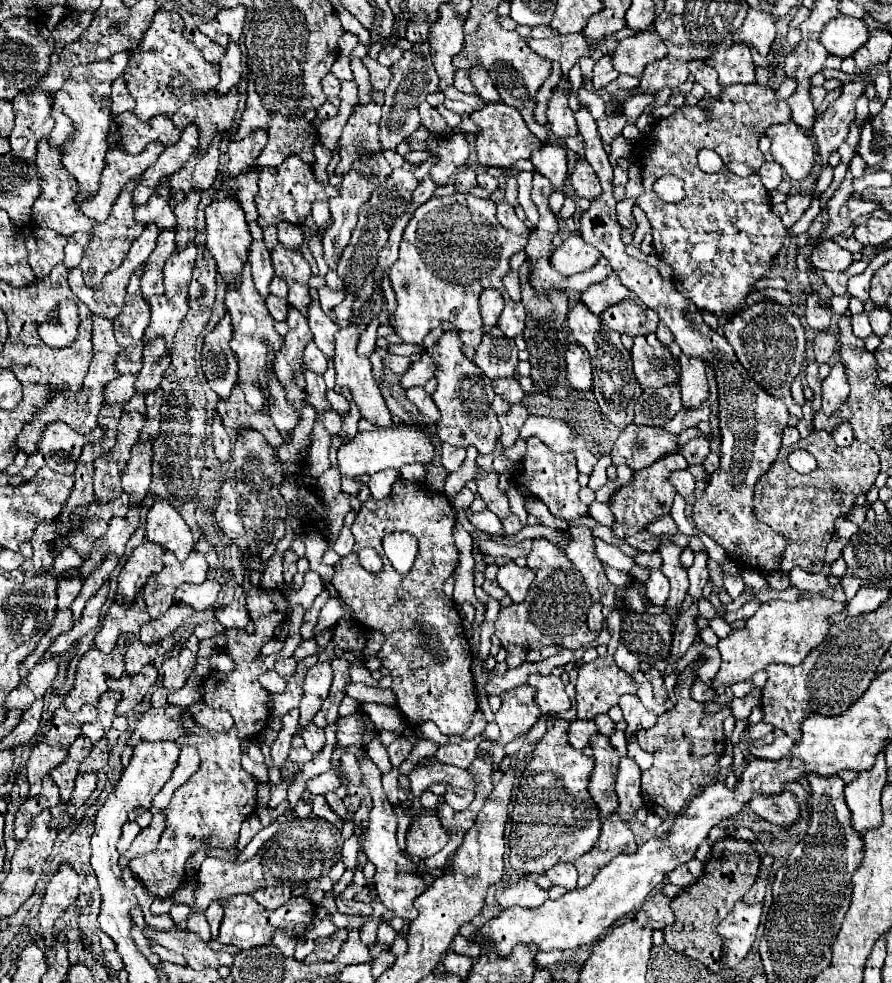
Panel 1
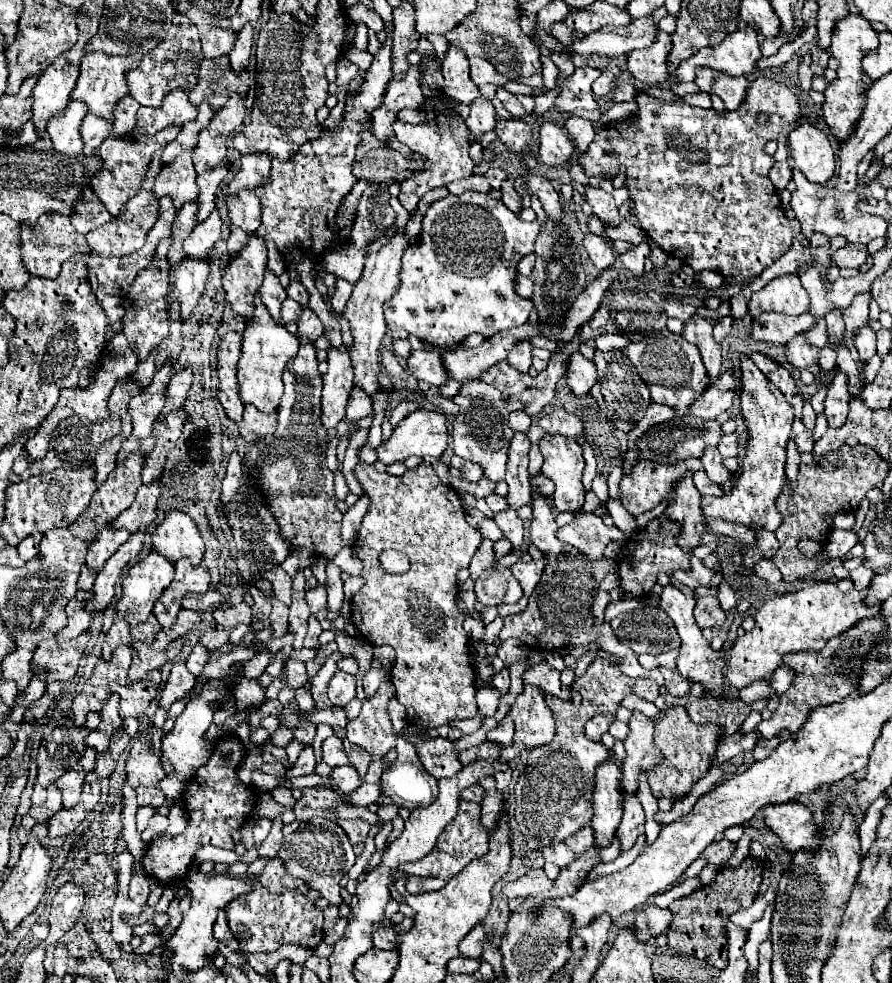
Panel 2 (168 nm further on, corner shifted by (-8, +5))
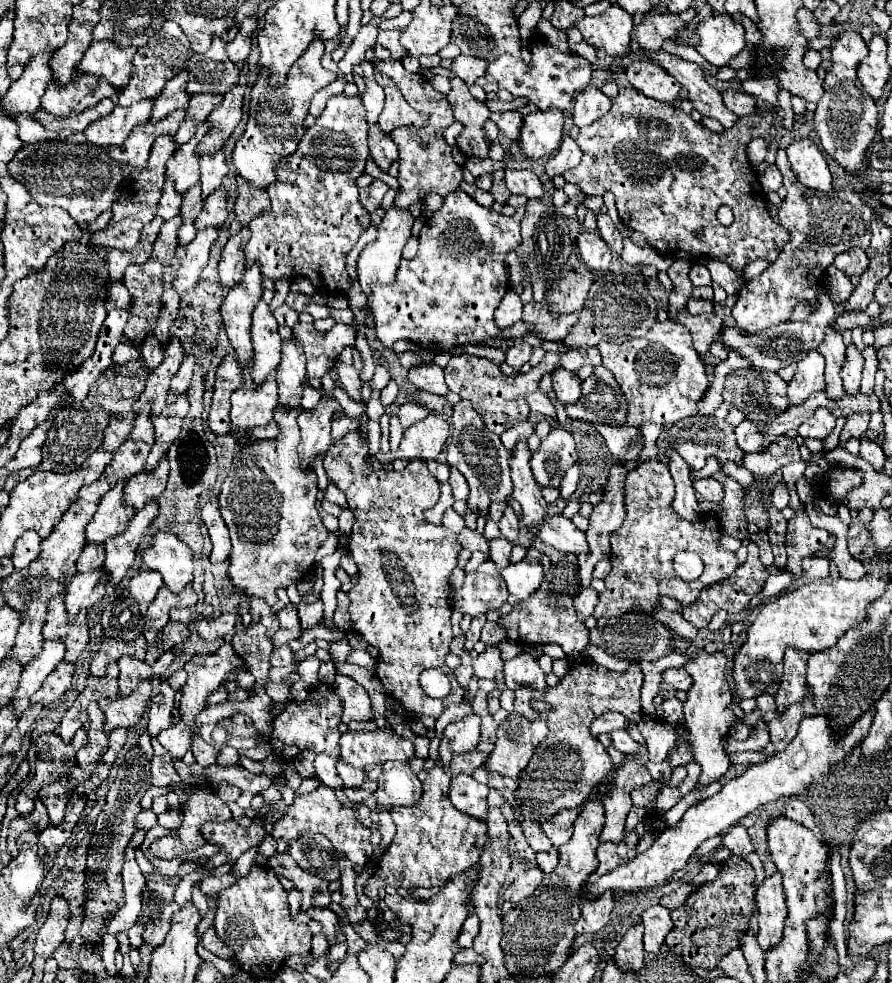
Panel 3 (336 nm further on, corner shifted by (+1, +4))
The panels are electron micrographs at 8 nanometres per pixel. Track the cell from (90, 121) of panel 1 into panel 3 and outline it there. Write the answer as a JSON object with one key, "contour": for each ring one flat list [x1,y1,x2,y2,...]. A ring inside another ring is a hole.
{"contour":[[92,42,76,66,78,74,94,74,108,80,116,90,124,88,132,76,136,48,120,48,114,42]]}

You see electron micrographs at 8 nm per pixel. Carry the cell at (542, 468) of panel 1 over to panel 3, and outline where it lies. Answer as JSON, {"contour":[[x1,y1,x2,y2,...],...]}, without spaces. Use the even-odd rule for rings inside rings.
{"contour":[[552,426,540,448,532,454,532,472,540,486,560,488,566,470,578,460,572,434,564,426]]}

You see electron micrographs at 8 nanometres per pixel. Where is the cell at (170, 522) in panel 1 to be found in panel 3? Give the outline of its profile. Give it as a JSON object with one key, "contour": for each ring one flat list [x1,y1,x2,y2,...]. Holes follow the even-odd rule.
{"contour":[[156,532,152,544,142,550,142,560,148,568,162,574,164,584,172,592,180,592,192,582,192,550,172,532]]}

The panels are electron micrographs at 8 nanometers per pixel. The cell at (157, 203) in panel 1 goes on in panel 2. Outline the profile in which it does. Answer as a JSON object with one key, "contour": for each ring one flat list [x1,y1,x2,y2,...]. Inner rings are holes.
{"contour":[[183,151,167,167,163,167,159,177,155,179,155,197,161,199,165,195,171,195,175,209,199,199,199,189,195,183,197,173,193,169,191,157,193,151]]}

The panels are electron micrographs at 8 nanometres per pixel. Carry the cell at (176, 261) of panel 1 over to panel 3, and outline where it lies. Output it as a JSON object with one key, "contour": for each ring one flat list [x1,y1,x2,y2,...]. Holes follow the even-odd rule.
{"contour":[[218,188,206,202,202,212,196,218,194,228,202,230,202,228,220,228,224,224,224,220,228,218,228,210,226,210,226,192,222,188]]}

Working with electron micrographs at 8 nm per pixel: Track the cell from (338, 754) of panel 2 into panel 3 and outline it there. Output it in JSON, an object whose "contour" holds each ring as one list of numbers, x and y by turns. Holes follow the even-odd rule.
{"contour":[[318,754,316,760,314,760,314,768,316,768,316,776,322,780,322,784,330,786,330,788,336,788,336,786,342,786,342,780,336,772,336,764,338,764,338,758,330,756,330,754]]}

